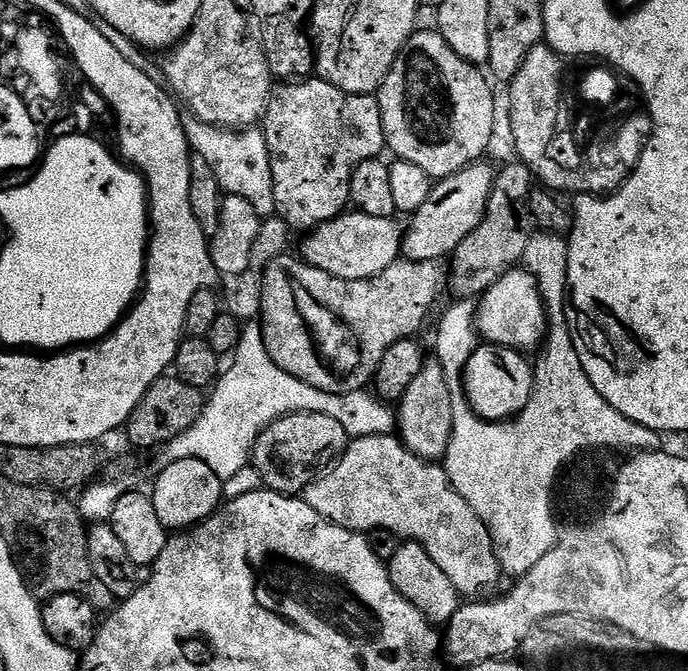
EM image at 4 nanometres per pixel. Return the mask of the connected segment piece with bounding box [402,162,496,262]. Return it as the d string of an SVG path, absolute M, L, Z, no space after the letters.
M488 162L469 164L453 176L437 179L433 183L430 198L422 202L417 212L411 213L412 225L406 228L402 236L403 255L414 262L443 261L451 257L462 238L466 238L466 234L473 232L478 222L482 222L495 180L496 172Z

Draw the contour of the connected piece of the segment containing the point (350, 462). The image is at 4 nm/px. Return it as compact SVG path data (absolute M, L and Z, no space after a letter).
M395 435L355 437L343 456L304 489L302 499L314 510L318 510L322 518L352 532L369 534L381 528L392 531L401 541L422 545L426 554L438 562L442 574L454 582L461 597L483 597L491 593L488 591L502 579L500 563L482 518L478 518L478 514L470 510L466 498L454 490L439 463L418 458Z

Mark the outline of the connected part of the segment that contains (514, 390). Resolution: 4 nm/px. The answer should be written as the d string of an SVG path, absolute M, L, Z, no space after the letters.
M487 342L481 343L481 348L478 346L472 348L472 353L467 362L462 365L462 387L464 390L464 397L468 399L468 404L474 410L476 416L480 416L483 420L490 420L493 422L503 422L513 419L520 415L520 412L530 402L530 394L532 393L532 381L534 379L534 368L530 363L529 357L525 353L518 352L514 348L507 348L506 346L498 346L497 344L489 344Z

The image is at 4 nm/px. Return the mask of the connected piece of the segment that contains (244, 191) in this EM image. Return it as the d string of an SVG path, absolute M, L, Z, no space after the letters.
M191 114L183 115L181 120L189 148L210 164L221 191L225 195L246 198L261 219L275 215L273 172L270 170L269 147L266 146L263 129L256 126L243 130L226 129L204 123Z

